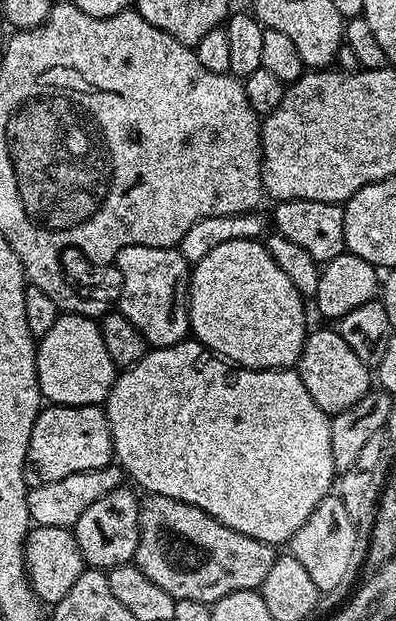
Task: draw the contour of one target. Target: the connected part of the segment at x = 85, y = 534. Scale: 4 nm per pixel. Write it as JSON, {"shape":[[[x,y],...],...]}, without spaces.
{"shape":[[[132,488],[113,489],[103,499],[95,499],[72,527],[86,566],[91,569],[111,570],[116,565],[130,564],[136,558],[139,545],[139,511],[141,501]]]}

